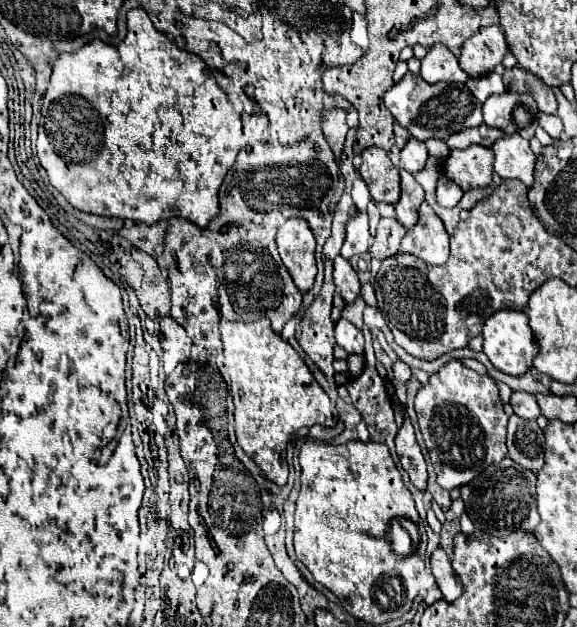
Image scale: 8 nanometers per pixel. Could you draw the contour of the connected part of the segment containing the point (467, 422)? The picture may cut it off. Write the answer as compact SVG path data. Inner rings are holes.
M451 360L421 386L415 396L419 428L433 462L437 484L445 490L461 488L489 464L507 456L507 414L499 400L497 384L487 374L477 374L461 360Z

